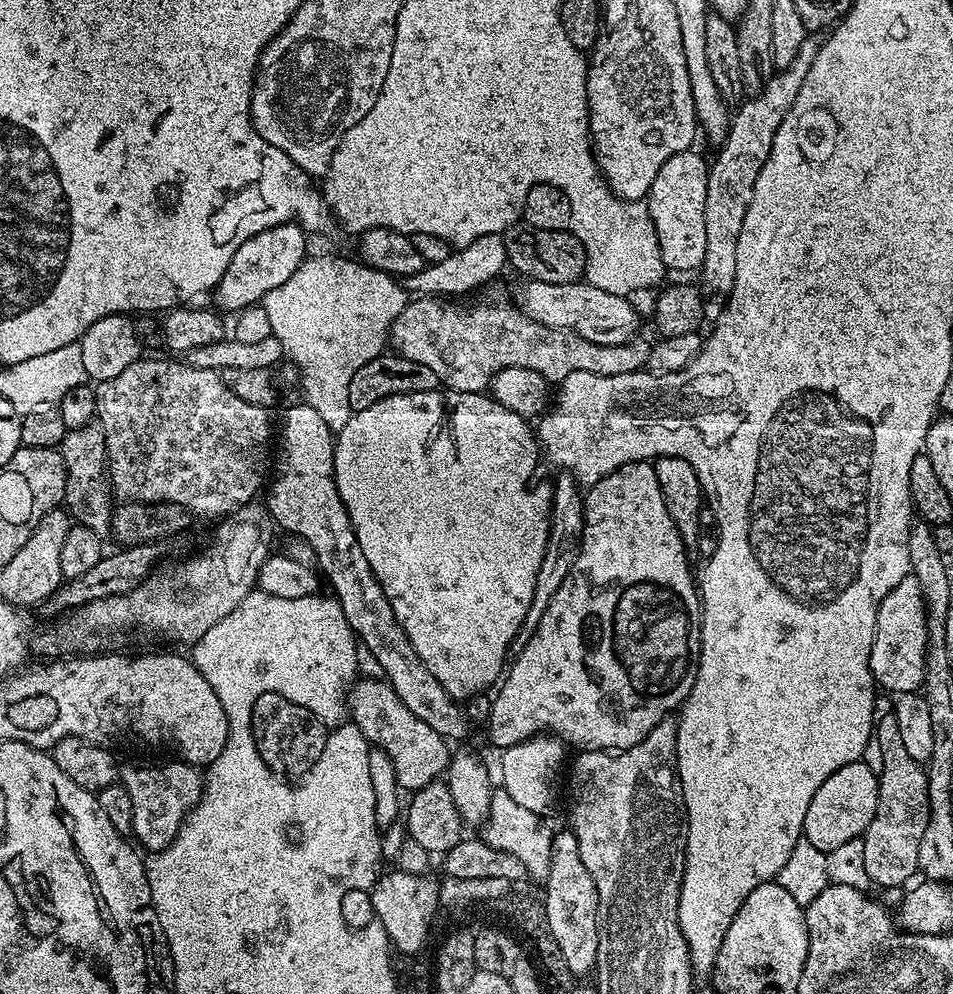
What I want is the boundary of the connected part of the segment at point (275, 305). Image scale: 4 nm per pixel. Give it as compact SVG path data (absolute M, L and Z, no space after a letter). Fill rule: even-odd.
M309 255L302 266L298 266L298 270L294 270L294 274L282 282L282 286L270 290L270 294L266 294L262 301L270 320L271 335L281 343L284 356L288 360L292 359L300 371L303 403L309 404L322 417L322 422L326 422L333 434L340 432L353 414L350 406L350 378L358 374L358 366L370 362L385 351L392 320L402 314L410 299L397 277L389 276L386 272L373 272L371 268L353 260L343 260L340 256Z

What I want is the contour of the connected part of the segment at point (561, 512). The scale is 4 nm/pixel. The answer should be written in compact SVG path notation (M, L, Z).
M561 471L559 476L560 481L555 481L552 484L552 513L548 527L548 541L546 550L542 554L542 566L538 570L538 578L534 581L534 598L530 602L526 618L523 619L513 640L515 651L525 648L525 644L537 628L538 622L542 620L546 608L550 606L550 600L554 598L554 594L558 594L558 586L562 586L562 582L566 582L566 574L570 574L570 570L574 566L574 558L578 558L578 550L584 537L584 502L581 493L576 493L578 485L570 472Z

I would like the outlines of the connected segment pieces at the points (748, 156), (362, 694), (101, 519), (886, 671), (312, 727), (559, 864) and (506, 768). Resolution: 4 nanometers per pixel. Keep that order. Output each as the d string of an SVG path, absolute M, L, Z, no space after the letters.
M808 35L794 62L773 74L758 95L747 97L735 109L726 138L719 145L717 152L720 153L717 154L716 161L711 161L706 186L706 258L700 263L698 272L699 275L704 275L704 284L712 292L727 294L734 286L734 274L738 266L738 234L742 230L742 222L746 222L750 194L754 194L754 182L758 182L758 174L762 171L762 166L766 166L766 158L770 158L770 146L774 146L774 134L778 126L782 126L782 118L786 118L790 106L794 106L794 98L798 98L798 90L802 90L802 82L806 82L806 70L810 70L810 66L814 66L814 58L818 58L821 41L816 39L815 35Z
M357 679L347 694L346 712L369 745L381 748L389 756L399 787L405 793L416 793L428 783L439 781L449 771L450 751L444 745L445 737L430 730L422 718L416 717L402 702L402 698L394 694L387 680Z
M93 422L65 431L58 451L66 470L63 503L66 505L67 515L75 523L86 526L101 538L107 537L112 531L114 495L107 473L107 442L99 423Z
M909 574L878 605L876 641L870 654L872 679L888 694L919 693L924 683L927 653L928 614L924 611L924 596L916 577Z
M266 690L260 695L258 702L254 702L252 737L262 762L266 762L266 766L270 766L270 770L276 776L303 778L311 773L318 758L322 758L328 732L322 721L316 718L310 710L295 705L287 698L282 698L279 692L272 693Z
M571 830L563 831L557 831L552 837L550 870L543 885L542 903L550 922L550 934L554 934L554 942L558 942L566 966L573 977L580 978L595 969L598 958L598 894L594 878L590 878L590 870L586 870L582 862L578 838L574 838Z
M541 734L526 739L502 753L502 788L510 794L510 798L518 806L525 807L539 816L547 817L555 808L558 796L562 794L564 782L564 751L563 741L550 734Z

